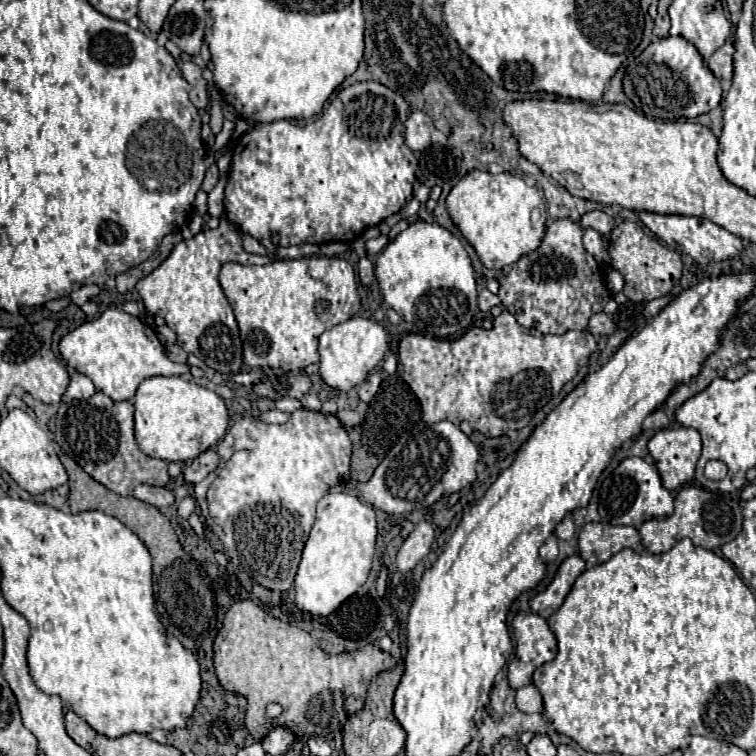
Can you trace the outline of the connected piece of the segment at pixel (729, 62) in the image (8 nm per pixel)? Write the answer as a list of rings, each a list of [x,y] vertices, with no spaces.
[[[728,40],[724,46],[720,46],[710,58],[708,58],[708,68],[722,80],[724,92],[730,90],[732,84],[732,72],[734,72],[734,42]]]

